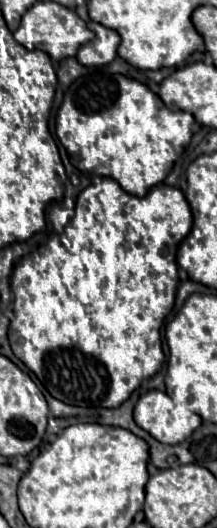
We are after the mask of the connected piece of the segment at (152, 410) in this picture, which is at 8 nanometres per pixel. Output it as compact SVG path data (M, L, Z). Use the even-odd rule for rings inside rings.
M163 391L145 393L133 411L135 423L145 429L153 439L177 445L193 433L201 425L201 417L193 413L187 405L175 403Z

